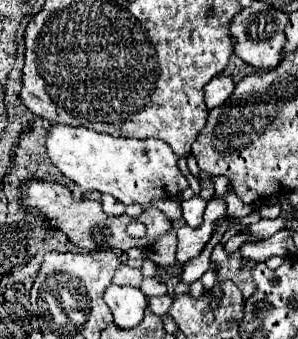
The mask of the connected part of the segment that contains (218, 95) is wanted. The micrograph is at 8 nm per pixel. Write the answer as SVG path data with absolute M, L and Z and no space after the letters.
M223 74L215 76L215 78L205 86L205 104L207 104L207 108L213 110L213 108L217 108L219 104L225 104L227 98L231 96L233 88L235 88L235 84L233 84L233 80L231 80L229 76L223 76Z

